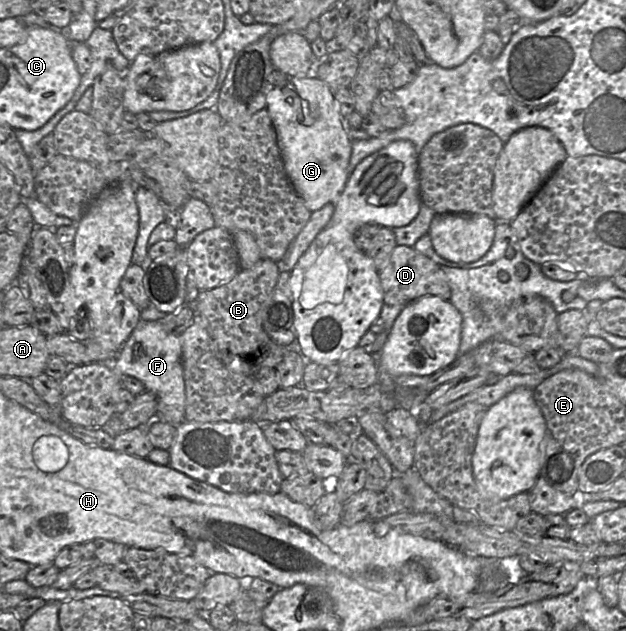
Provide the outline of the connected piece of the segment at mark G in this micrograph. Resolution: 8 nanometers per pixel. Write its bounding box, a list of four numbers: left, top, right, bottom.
[266,71,352,212]

